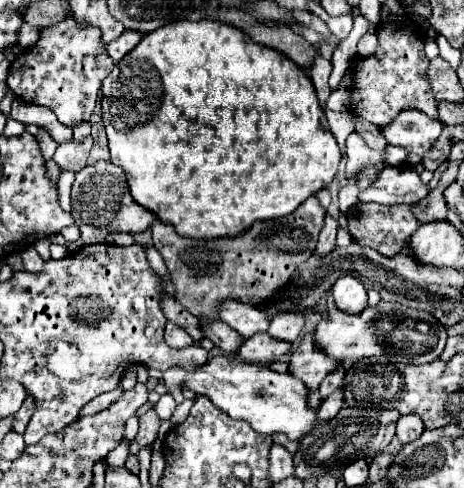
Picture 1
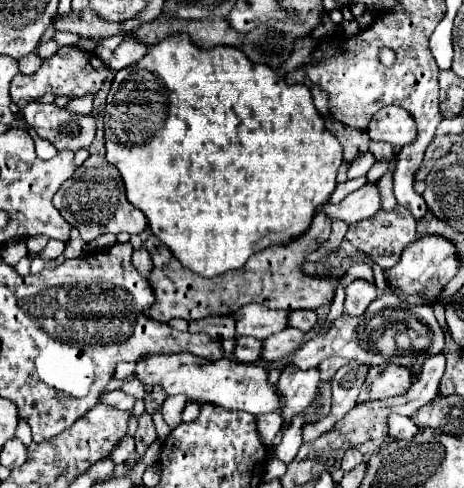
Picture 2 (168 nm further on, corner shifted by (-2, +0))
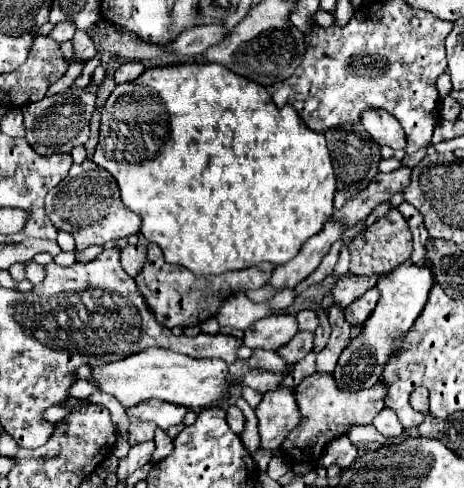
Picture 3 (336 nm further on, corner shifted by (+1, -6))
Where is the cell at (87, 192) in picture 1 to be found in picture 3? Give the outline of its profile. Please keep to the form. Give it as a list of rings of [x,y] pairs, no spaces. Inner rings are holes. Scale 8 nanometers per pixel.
[[[92,160],[72,164],[68,180],[62,180],[46,194],[46,214],[58,230],[66,230],[76,240],[76,250],[84,250],[92,244],[106,244],[118,238],[130,238],[140,232],[140,216],[124,208],[118,192],[118,184],[110,172],[96,166]]]

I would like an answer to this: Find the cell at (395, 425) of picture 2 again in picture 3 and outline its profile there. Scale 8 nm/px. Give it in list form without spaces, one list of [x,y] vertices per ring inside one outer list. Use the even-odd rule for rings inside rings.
[[[384,408],[384,410],[374,418],[372,424],[374,424],[376,430],[378,430],[382,436],[386,436],[386,438],[398,438],[398,436],[404,434],[404,428],[402,428],[402,424],[398,422],[396,414],[394,414],[392,410],[388,410],[388,408]]]

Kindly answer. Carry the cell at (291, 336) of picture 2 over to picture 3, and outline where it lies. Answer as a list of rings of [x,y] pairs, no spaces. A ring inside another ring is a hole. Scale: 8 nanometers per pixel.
[[[298,332],[288,344],[276,350],[280,358],[284,358],[288,364],[302,360],[310,350],[314,348],[314,334],[312,332]]]

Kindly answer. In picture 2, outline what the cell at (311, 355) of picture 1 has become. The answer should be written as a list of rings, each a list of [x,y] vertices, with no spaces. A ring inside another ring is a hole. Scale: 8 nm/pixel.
[[[289,366],[281,372],[277,390],[279,390],[279,398],[283,400],[281,418],[285,426],[289,426],[297,414],[303,414],[309,408],[309,404],[317,398],[317,386],[319,386],[317,368],[295,370],[295,366]]]

